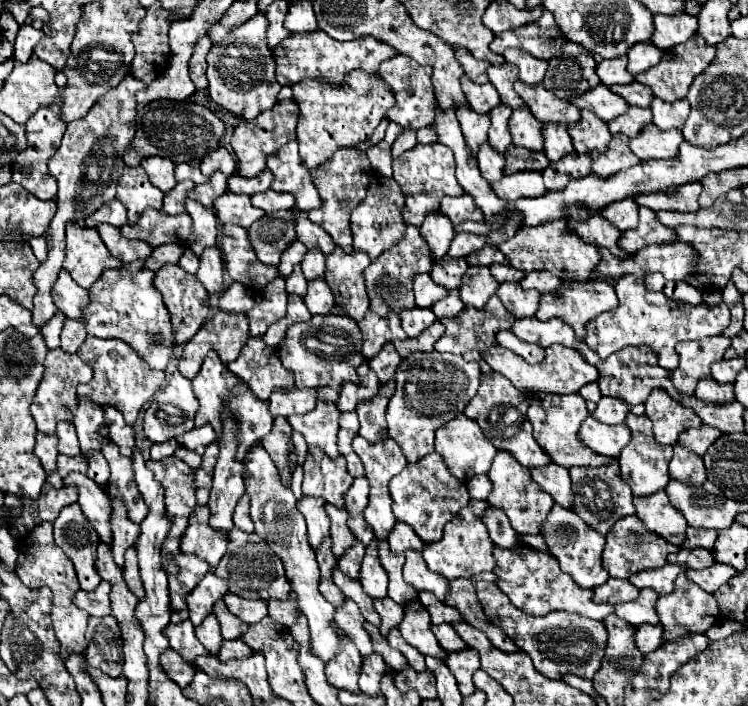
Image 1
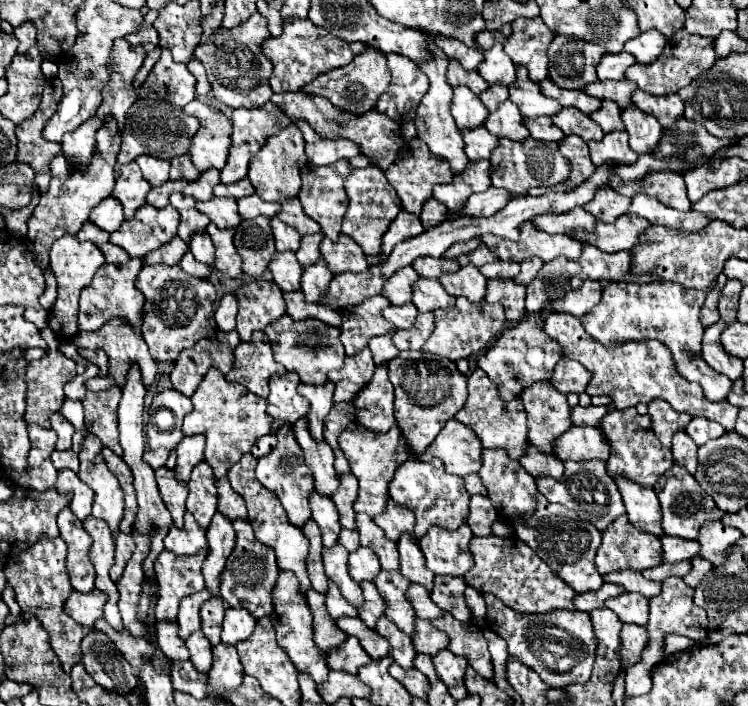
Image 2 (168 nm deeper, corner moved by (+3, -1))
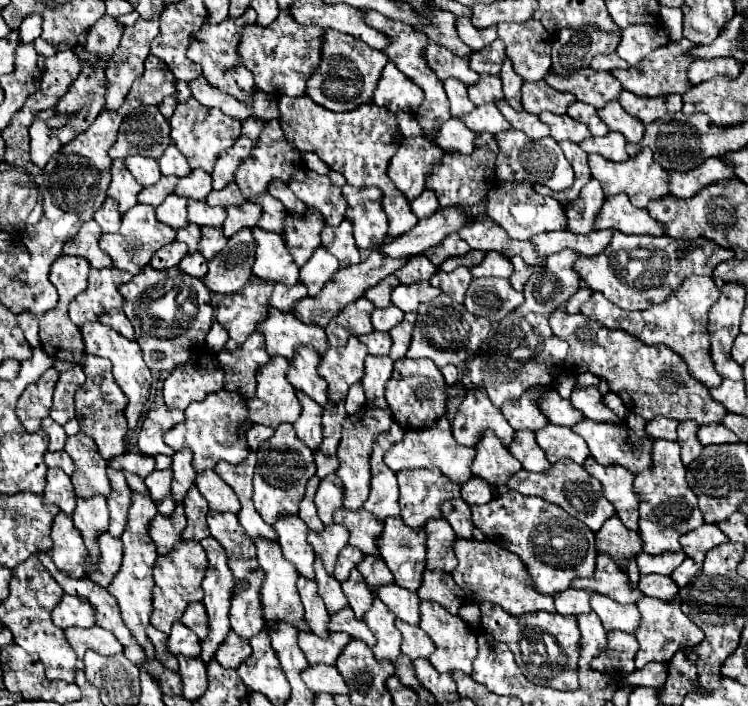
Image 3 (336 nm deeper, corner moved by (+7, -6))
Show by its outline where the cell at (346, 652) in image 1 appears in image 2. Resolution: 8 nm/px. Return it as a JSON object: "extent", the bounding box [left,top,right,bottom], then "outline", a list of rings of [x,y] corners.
{"extent":[308,590,348,658],"outline":[[[308,590],[308,606],[314,616],[314,642],[324,658],[328,658],[328,650],[334,650],[336,646],[342,646],[348,638],[332,618],[328,618],[326,606],[324,606],[324,594],[318,594],[316,590]]]}

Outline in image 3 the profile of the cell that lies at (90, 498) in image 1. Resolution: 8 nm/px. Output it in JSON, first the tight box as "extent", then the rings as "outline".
{"extent":[42,469,76,515],"outline":[[[48,469],[46,489],[44,489],[42,497],[46,503],[58,505],[68,515],[72,515],[72,511],[76,507],[76,493],[70,483],[70,477],[60,469]]]}

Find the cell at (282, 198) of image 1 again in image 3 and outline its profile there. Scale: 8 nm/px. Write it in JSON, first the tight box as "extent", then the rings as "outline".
{"extent":[222,203,262,237],"outline":[[[244,203],[240,207],[226,207],[226,221],[222,225],[222,231],[226,237],[232,237],[236,231],[244,227],[254,227],[262,215],[262,207],[256,203]]]}

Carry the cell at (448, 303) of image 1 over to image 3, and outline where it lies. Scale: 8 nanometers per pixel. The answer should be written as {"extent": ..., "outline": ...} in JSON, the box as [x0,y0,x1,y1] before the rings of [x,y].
{"extent":[392,281,442,313],"outline":[[[428,281],[424,283],[414,283],[414,285],[398,285],[392,291],[392,303],[402,309],[404,313],[416,311],[422,301],[431,301],[438,297],[442,291],[433,286],[430,287]]]}

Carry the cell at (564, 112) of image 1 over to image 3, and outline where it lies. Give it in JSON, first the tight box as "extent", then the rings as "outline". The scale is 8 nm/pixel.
{"extent":[500,59,522,109],"outline":[[[504,59],[502,71],[500,71],[500,79],[502,79],[502,91],[504,91],[504,99],[516,109],[522,109],[520,103],[520,87],[522,87],[522,79],[516,75],[516,71],[512,69],[510,59]]]}

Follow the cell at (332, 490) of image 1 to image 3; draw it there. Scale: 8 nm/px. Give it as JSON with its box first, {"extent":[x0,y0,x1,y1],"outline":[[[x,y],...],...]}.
{"extent":[294,391,322,451],"outline":[[[296,391],[300,405],[302,405],[302,415],[300,419],[296,419],[294,429],[298,433],[298,437],[312,449],[316,451],[316,447],[322,441],[322,423],[320,423],[320,415],[322,415],[322,407],[310,399],[308,395],[304,395],[302,391]]]}

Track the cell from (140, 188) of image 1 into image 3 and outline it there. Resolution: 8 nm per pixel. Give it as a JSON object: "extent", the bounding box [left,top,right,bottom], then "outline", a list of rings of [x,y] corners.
{"extent":[108,159,142,213],"outline":[[[116,159],[112,163],[112,171],[110,173],[112,173],[112,183],[108,187],[108,197],[118,201],[120,213],[126,213],[132,205],[138,203],[136,195],[140,193],[142,185],[136,183],[132,173],[124,167],[124,163],[120,159]]]}

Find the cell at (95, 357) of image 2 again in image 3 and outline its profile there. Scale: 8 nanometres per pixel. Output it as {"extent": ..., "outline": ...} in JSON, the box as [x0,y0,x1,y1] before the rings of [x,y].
{"extent":[76,355,128,461],"outline":[[[86,355],[84,373],[86,381],[76,391],[76,419],[80,423],[80,431],[94,439],[100,455],[108,461],[124,453],[124,435],[128,433],[128,423],[124,423],[124,407],[128,405],[128,397],[114,381],[112,363],[108,363],[108,359]]]}

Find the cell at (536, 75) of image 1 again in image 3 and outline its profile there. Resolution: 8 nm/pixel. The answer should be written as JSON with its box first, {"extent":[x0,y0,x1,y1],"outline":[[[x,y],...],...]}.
{"extent":[498,21,552,81],"outline":[[[540,21],[498,23],[498,37],[506,43],[506,57],[524,81],[540,81],[550,71],[552,35]]]}

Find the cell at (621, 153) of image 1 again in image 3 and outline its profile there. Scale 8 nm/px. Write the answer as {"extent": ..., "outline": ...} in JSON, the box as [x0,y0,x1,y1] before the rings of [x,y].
{"extent":[578,131,626,161],"outline":[[[612,131],[604,137],[588,137],[584,143],[578,143],[586,153],[598,153],[610,161],[626,161],[626,139],[618,131]]]}

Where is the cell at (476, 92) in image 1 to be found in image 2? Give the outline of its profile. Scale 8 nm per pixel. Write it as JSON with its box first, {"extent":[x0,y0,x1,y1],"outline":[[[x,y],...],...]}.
{"extent":[448,62,470,88],"outline":[[[450,62],[450,64],[448,64],[448,84],[450,84],[452,88],[456,88],[456,86],[466,86],[466,84],[468,84],[468,76],[470,76],[470,72],[462,70],[462,66],[460,66],[458,62]]]}

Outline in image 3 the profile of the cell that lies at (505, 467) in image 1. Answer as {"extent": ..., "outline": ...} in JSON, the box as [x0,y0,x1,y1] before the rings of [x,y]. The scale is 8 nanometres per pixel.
{"extent":[470,431,522,495],"outline":[[[484,431],[484,439],[480,439],[474,449],[476,455],[470,467],[472,475],[486,479],[494,495],[506,493],[506,481],[510,479],[510,475],[522,469],[522,463],[512,457],[510,451],[500,443],[500,439],[496,439],[496,435],[492,435],[490,431]]]}

